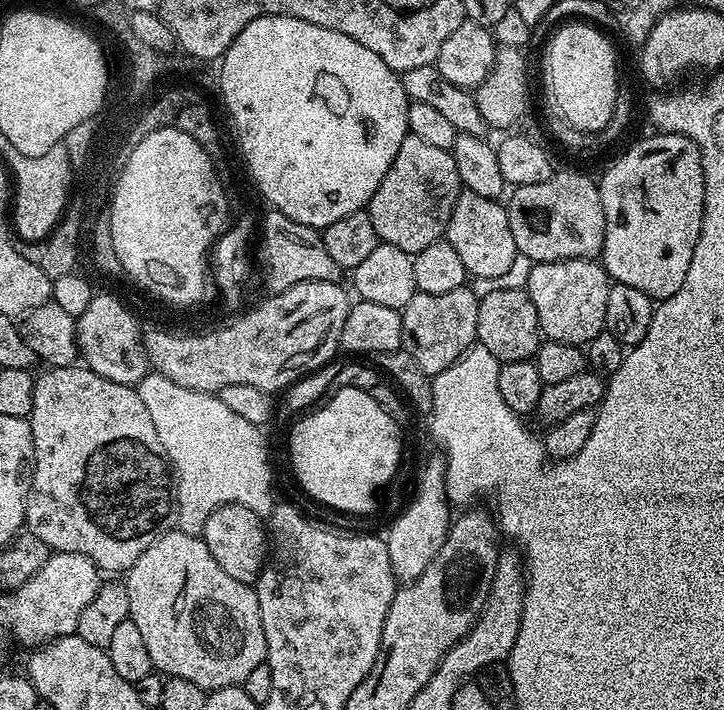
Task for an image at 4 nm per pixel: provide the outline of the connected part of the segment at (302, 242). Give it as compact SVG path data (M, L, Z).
M268 210L264 216L264 233L258 236L258 248L260 244L260 268L264 271L264 284L269 293L275 294L290 290L298 282L319 282L321 280L339 281L342 276L342 269L330 258L330 254L324 245L324 237L317 229L310 226L302 226L302 222L294 222L286 218L286 214L275 210Z

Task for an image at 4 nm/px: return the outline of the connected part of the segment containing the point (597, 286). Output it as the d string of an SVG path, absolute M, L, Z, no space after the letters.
M568 259L533 263L524 289L538 312L541 333L550 340L586 346L604 327L610 278L594 260Z

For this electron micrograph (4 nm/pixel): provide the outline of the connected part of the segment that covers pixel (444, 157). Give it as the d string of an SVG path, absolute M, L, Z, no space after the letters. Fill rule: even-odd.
M409 134L402 146L398 146L398 154L394 154L394 162L390 162L390 170L386 170L386 178L374 190L366 210L381 244L415 254L445 239L450 214L461 191L458 166L454 166L451 151Z

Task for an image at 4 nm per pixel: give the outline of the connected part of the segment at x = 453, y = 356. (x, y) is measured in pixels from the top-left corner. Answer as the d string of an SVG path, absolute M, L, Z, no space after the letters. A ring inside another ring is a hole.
M465 286L450 290L447 294L416 291L414 298L410 298L408 305L400 312L404 339L402 348L418 362L428 377L435 378L477 343L480 296L472 293L470 288Z

